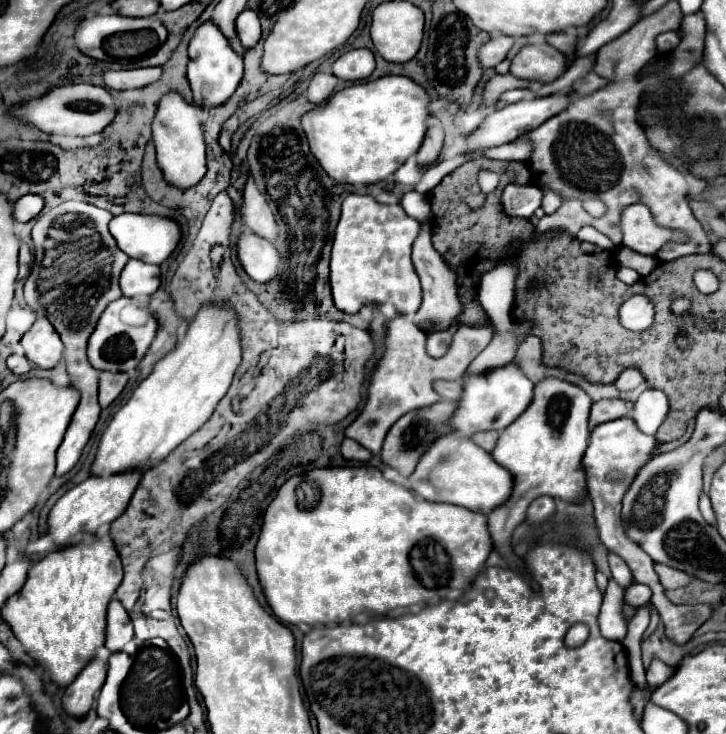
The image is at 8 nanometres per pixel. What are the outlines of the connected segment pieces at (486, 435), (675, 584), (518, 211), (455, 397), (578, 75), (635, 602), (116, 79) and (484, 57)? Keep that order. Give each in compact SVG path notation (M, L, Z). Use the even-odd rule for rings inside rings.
M479 431L473 435L473 441L483 447L487 453L493 451L493 447L497 445L497 439L499 439L499 433L497 431Z
M655 563L655 571L661 579L661 585L665 589L679 589L679 587L687 587L693 577L689 577L687 573L679 571L679 569L673 569L673 567L667 567L667 565L661 565L661 563Z
M509 183L503 191L503 203L505 203L505 211L509 215L519 215L519 217L531 217L533 211L537 207L541 207L541 199L543 193L539 187L535 185L513 185Z
M437 381L435 383L435 391L443 397L443 399L449 399L449 401L459 401L461 399L461 391L463 391L463 385L461 383L443 383L443 381Z
M587 55L587 57L581 57L577 59L567 71L565 75L561 75L557 81L549 83L549 85L541 85L537 89L537 95L549 95L549 93L557 93L561 89L567 89L571 87L577 79L583 79L587 73L593 71L593 65L595 65L595 55Z
M641 585L641 587L637 587L637 589L631 589L627 595L629 595L629 597L627 597L627 603L629 603L629 605L641 607L641 605L649 603L649 599L651 599L651 589L645 587L645 585Z
M149 67L149 69L131 69L131 71L109 71L105 73L105 83L111 89L125 91L125 89L137 89L147 87L155 83L161 77L161 67Z
M499 35L499 37L493 37L489 43L485 43L481 49L479 49L479 61L483 63L483 67L495 67L497 63L501 63L509 49L513 47L513 37L507 37L507 35Z

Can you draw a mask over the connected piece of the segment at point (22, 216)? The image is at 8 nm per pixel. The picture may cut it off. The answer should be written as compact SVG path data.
M23 195L19 201L13 203L13 217L19 223L31 221L43 209L43 199L39 195Z

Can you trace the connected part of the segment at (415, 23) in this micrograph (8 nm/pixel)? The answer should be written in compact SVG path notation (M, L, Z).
M387 1L387 3L381 3L373 11L371 39L373 39L373 45L375 45L377 53L385 61L391 61L391 63L407 63L421 49L423 25L425 25L423 11L419 7L415 7L413 3L409 3L409 1Z

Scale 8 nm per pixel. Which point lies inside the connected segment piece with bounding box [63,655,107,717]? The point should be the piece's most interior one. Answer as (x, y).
(78, 698)

